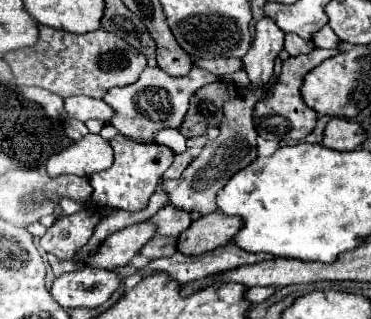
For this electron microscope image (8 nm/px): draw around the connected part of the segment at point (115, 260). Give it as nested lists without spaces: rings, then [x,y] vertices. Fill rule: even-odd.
[[[149,220],[137,222],[133,226],[127,226],[115,234],[111,234],[111,238],[107,238],[103,242],[103,248],[99,248],[93,256],[89,258],[87,264],[89,266],[97,266],[97,268],[105,268],[105,270],[113,270],[117,266],[125,266],[131,262],[133,256],[139,254],[139,250],[157,234],[157,226],[151,224]]]

